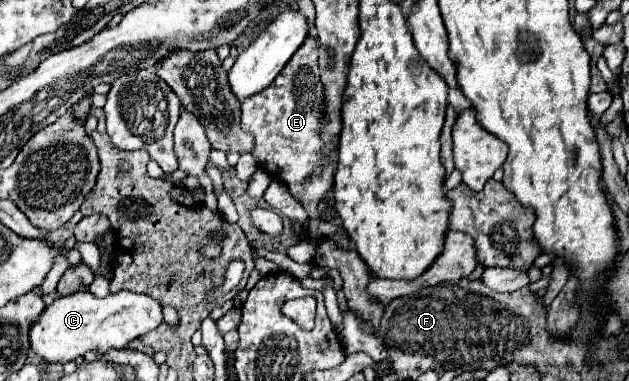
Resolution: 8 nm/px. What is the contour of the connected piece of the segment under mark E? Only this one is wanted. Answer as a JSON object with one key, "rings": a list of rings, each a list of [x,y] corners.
{"rings":[[[308,38],[304,44],[294,52],[290,62],[282,68],[282,72],[276,76],[276,80],[266,88],[266,92],[260,92],[258,96],[252,96],[242,104],[242,130],[254,134],[254,148],[252,156],[256,164],[270,172],[274,180],[284,182],[290,190],[290,194],[304,206],[310,218],[320,216],[320,202],[324,196],[332,190],[332,180],[334,180],[334,158],[330,154],[324,154],[324,140],[320,138],[320,126],[324,124],[324,112],[326,112],[326,102],[324,102],[324,84],[320,80],[320,66],[318,66],[318,48],[320,42],[318,38]]]}

